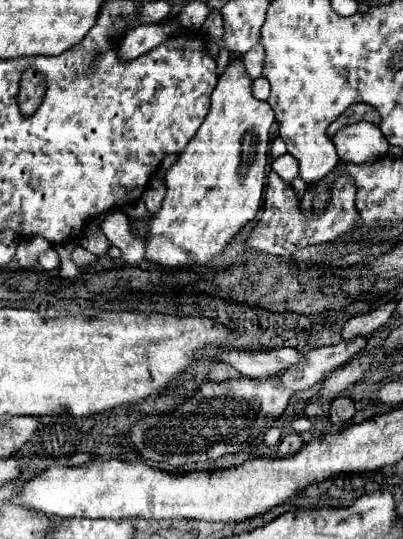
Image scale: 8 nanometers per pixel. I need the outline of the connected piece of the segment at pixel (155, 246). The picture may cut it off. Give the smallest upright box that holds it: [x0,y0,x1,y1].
[123,60,275,272]

